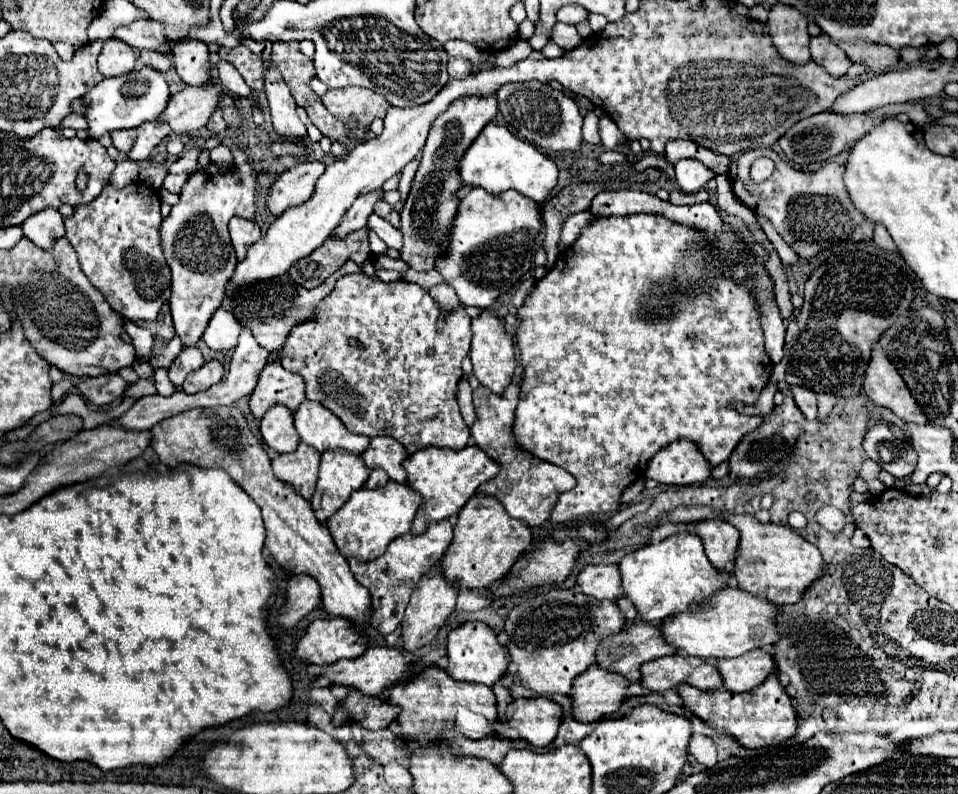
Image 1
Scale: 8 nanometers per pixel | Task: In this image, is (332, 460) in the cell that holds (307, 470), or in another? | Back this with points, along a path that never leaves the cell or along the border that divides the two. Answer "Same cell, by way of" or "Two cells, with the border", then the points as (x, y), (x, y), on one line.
Two cells, with the border (310, 501), (313, 498), (313, 495), (316, 491), (321, 454)

